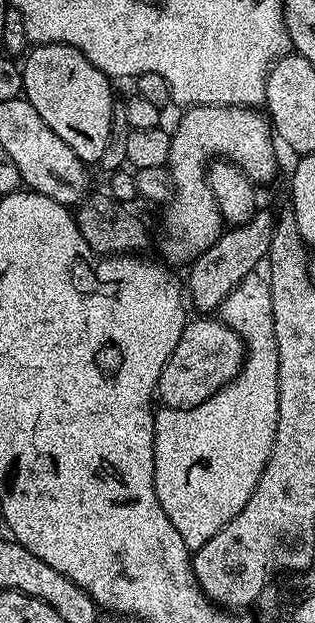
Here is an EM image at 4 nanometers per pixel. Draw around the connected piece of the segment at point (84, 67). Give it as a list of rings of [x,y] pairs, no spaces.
[[[41,43],[32,46],[26,52],[27,60],[22,60],[23,92],[22,94],[37,109],[41,121],[77,153],[77,157],[88,165],[98,164],[99,158],[109,144],[110,117],[113,95],[111,95],[112,80],[101,69],[97,69],[88,61],[82,51],[64,43]]]

